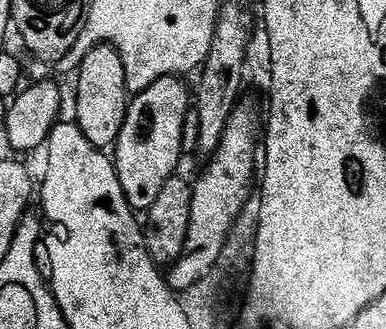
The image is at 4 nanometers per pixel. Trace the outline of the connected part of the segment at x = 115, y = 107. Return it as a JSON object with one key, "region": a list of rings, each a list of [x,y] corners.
{"region":[[[110,43],[95,47],[77,74],[78,117],[76,117],[76,124],[97,149],[105,150],[106,145],[113,146],[124,127],[128,104],[126,77],[128,77],[128,70],[124,67],[122,56]]]}

